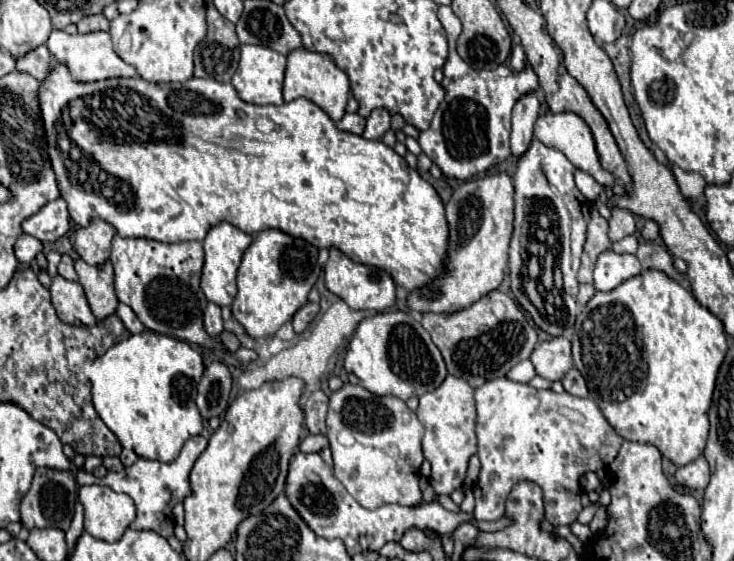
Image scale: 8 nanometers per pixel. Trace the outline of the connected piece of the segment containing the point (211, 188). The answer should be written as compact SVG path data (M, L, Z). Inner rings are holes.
M53 63L51 73L47 75L47 81L39 83L39 109L45 125L45 137L47 137L47 153L51 159L51 167L55 171L55 177L59 181L61 197L67 201L69 217L81 225L87 227L93 219L103 219L111 223L121 237L143 237L143 239L153 239L161 243L179 243L179 241L203 241L207 231L221 221L227 221L245 233L261 233L263 229L279 229L291 237L303 237L303 241L315 245L317 249L339 249L345 253L349 259L355 263L363 265L373 265L379 269L385 269L393 281L407 291L413 291L425 283L429 283L435 275L439 275L443 269L443 259L445 259L445 249L447 249L447 237L449 237L449 227L445 219L445 209L443 203L437 195L437 191L421 179L421 175L411 169L401 155L397 155L391 147L387 147L383 141L367 141L361 135L353 133L341 133L335 123L325 115L323 109L319 109L313 101L309 99L295 99L283 105L251 105L245 103L243 99L237 97L237 91L231 83L219 83L215 79L199 79L191 77L185 83L149 83L141 77L117 77L117 79L105 79L105 81L91 81L91 83L81 83L73 81L71 73L67 73L67 65L63 63ZM267 117L271 119L277 129L263 133L257 129L257 119Z

